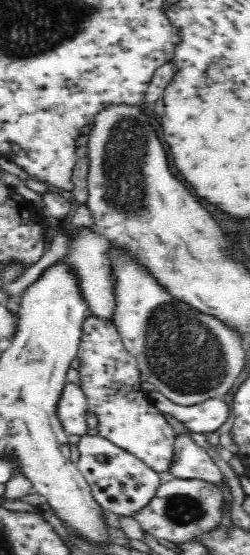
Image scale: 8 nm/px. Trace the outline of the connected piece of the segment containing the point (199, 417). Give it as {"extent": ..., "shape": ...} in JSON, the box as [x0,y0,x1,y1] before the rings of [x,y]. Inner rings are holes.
{"extent":[149,392,229,433],"shape":[[[161,392],[149,393],[156,408],[172,416],[192,433],[212,433],[219,429],[229,417],[228,405],[223,398],[209,398],[201,403],[180,405]]]}

